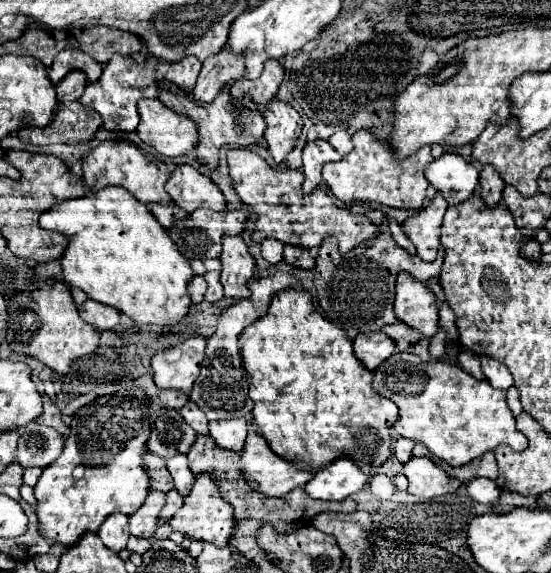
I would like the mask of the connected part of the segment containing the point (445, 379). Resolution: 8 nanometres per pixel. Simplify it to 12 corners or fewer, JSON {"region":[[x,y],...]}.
{"region":[[395,352],[373,388],[393,430],[455,468],[527,438],[505,392]]}

